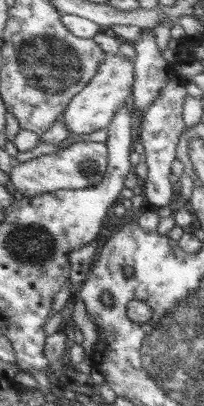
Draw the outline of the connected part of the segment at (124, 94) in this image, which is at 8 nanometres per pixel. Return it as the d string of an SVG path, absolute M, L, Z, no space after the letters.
M108 54L106 61L100 67L98 76L79 96L74 97L63 118L67 122L73 135L89 135L99 129L110 127L118 114L125 106L130 106L136 85L136 64L126 59L122 54Z

